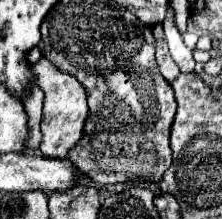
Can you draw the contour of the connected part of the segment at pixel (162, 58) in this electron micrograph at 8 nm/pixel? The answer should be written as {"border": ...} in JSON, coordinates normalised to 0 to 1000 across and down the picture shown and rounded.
{"border":[[[712,178],[712,196],[703,196],[703,279],[712,279],[712,306],[721,306],[730,352],[739,352],[757,379],[784,370],[784,361],[811,342],[811,315],[802,315],[802,297],[784,288],[784,269],[766,260],[739,178]]]}

